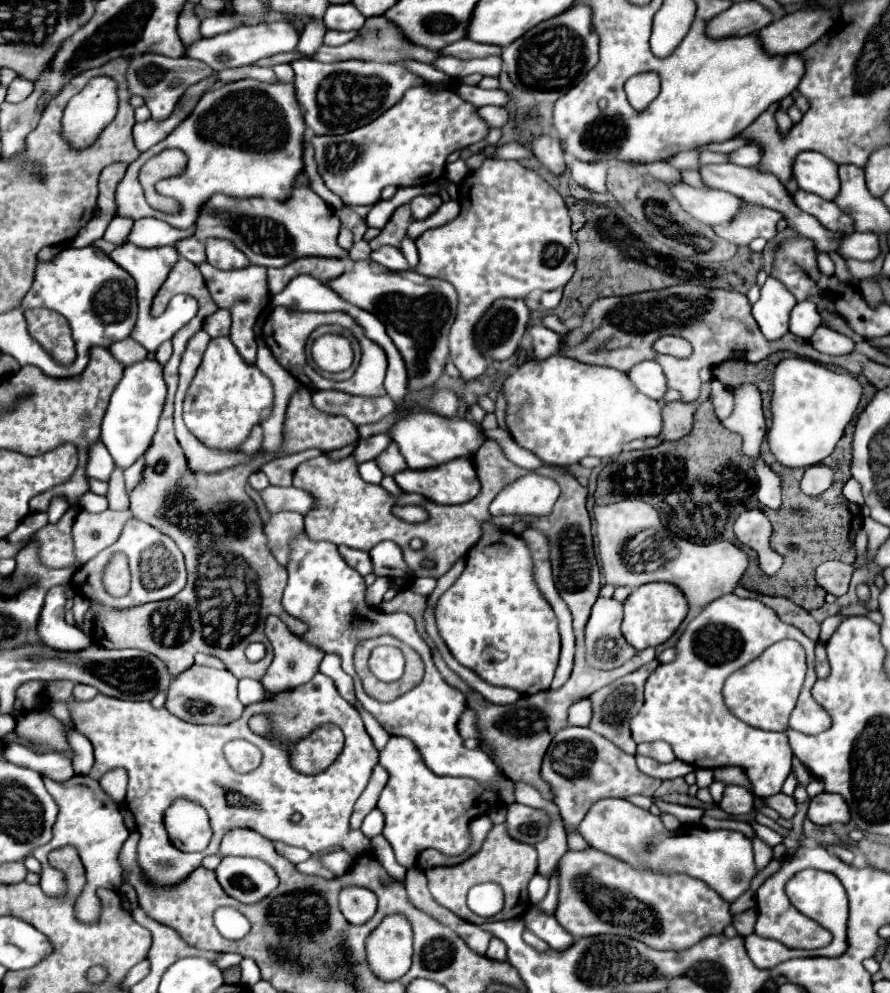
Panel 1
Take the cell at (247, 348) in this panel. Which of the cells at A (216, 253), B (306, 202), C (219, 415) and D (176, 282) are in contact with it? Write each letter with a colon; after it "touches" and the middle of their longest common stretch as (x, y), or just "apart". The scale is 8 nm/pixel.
A: touches (224, 269)
B: touches (259, 265)
C: touches (239, 352)
D: touches (207, 287)

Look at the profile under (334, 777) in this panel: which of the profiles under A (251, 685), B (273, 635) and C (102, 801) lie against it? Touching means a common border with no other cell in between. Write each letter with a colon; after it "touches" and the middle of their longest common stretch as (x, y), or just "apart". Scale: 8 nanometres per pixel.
A: touches (258, 702)
B: touches (297, 686)
C: touches (91, 778)

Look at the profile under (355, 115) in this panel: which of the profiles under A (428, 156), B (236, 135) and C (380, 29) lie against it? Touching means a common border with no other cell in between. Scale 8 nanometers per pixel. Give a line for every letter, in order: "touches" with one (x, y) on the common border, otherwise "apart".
A: touches (375, 118)
B: touches (300, 107)
C: touches (352, 59)

